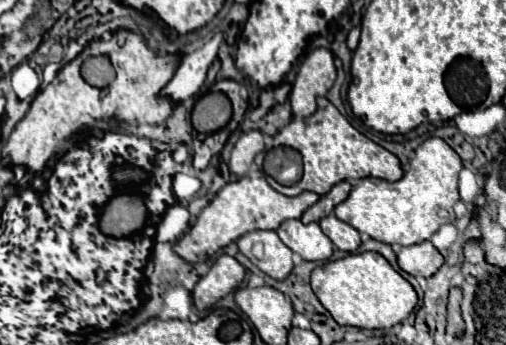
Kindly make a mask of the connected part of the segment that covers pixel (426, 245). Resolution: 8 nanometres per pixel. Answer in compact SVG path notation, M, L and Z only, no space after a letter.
M425 240L421 244L401 248L397 254L397 262L407 274L429 278L443 266L445 260L439 250L429 240Z

